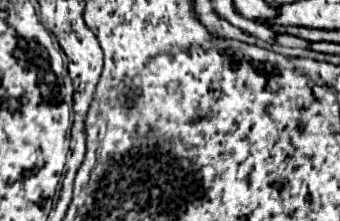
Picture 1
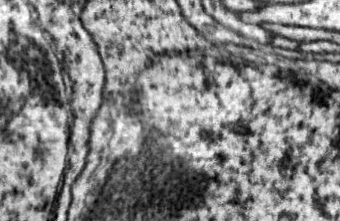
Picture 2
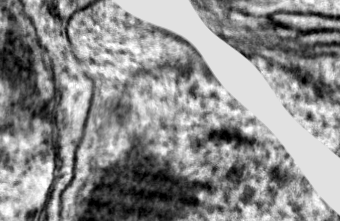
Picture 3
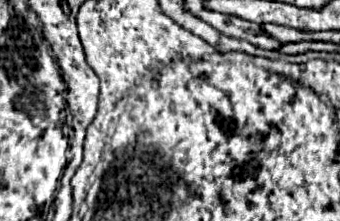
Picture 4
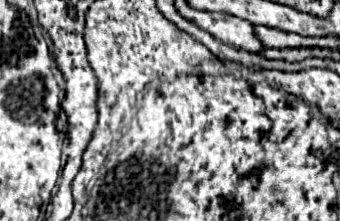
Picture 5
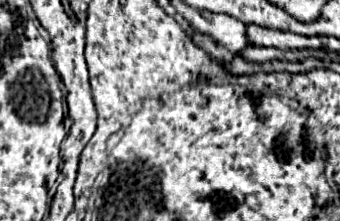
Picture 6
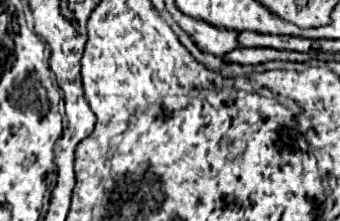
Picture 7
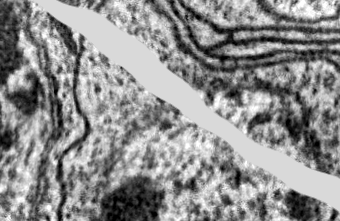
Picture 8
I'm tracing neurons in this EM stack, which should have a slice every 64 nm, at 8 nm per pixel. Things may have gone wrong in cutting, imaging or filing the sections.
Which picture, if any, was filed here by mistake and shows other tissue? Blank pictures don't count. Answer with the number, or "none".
none

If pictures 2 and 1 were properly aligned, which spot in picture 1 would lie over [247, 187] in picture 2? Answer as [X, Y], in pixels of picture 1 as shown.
[245, 189]

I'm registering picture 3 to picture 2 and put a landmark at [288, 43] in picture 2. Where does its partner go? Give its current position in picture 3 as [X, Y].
[298, 33]

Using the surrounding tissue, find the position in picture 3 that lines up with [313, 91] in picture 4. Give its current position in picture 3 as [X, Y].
[318, 90]

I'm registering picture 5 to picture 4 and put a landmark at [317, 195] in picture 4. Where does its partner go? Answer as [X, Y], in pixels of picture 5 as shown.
[319, 195]

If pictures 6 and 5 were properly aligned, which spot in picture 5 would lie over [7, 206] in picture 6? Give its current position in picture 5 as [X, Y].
[5, 208]

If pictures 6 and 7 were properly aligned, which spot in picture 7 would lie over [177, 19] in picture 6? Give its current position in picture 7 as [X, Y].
[175, 22]

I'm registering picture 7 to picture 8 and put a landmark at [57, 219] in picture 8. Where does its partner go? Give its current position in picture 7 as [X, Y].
[66, 204]

